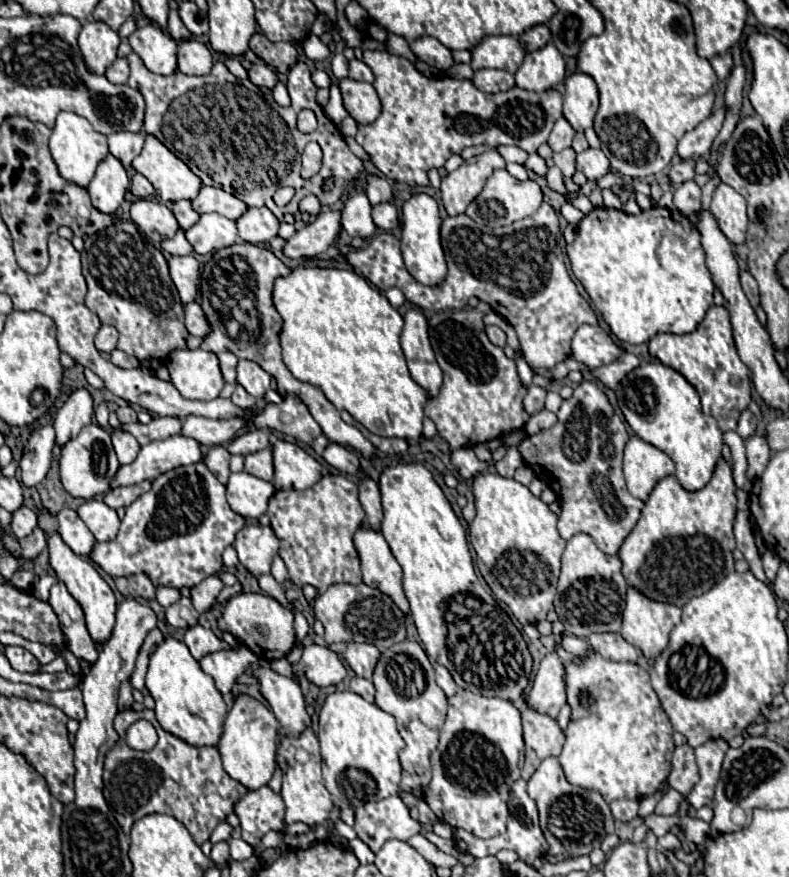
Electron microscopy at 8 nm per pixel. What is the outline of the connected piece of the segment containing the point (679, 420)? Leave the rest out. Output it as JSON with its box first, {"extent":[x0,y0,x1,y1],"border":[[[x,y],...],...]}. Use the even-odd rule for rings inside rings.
{"extent":[615,361,723,491],"border":[[[651,361],[641,363],[635,371],[631,371],[619,383],[615,393],[619,409],[633,433],[671,457],[677,469],[675,477],[679,479],[681,487],[687,491],[703,489],[713,477],[715,465],[721,459],[723,433],[713,417],[703,415],[699,395],[693,385],[675,369],[659,361]]]}

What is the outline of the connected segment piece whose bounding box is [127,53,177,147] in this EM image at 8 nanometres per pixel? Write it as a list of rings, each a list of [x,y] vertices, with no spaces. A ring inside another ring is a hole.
[[[129,53],[127,57],[130,67],[130,75],[127,84],[139,91],[145,99],[145,125],[143,131],[147,135],[153,135],[167,147],[169,142],[165,143],[165,138],[161,132],[161,119],[167,111],[167,103],[173,101],[173,97],[177,97],[173,93],[173,75],[163,77],[163,75],[155,75],[151,73],[143,61],[137,57],[137,53]]]

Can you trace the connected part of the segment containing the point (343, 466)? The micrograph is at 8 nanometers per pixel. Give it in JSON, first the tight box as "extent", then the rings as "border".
{"extent":[323,443,361,475],"border":[[[331,443],[325,453],[323,453],[323,459],[335,467],[337,471],[341,471],[343,475],[355,475],[361,471],[361,463],[359,463],[359,457],[355,453],[351,453],[349,449],[341,447],[341,445],[335,445]]]}

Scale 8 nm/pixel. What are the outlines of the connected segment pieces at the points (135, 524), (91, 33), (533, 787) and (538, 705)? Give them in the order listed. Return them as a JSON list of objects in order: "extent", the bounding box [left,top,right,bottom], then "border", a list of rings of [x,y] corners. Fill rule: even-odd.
[{"extent":[91,461,245,587],"border":[[[203,461],[171,469],[169,473],[159,475],[147,493],[137,497],[133,505],[127,507],[127,513],[121,521],[121,529],[117,533],[117,539],[109,543],[97,543],[91,561],[97,563],[107,575],[111,577],[127,577],[127,575],[139,575],[145,573],[153,581],[155,587],[167,585],[167,587],[195,587],[205,577],[217,575],[223,569],[223,551],[225,547],[233,545],[237,531],[241,531],[245,525],[245,517],[235,513],[227,499],[225,499],[225,485],[209,473],[207,465]]]},{"extent":[79,21,119,75],"border":[[[89,21],[83,25],[79,33],[79,49],[85,61],[85,67],[91,73],[105,75],[107,67],[115,61],[117,57],[117,47],[119,47],[119,35],[101,21]]]},{"extent":[527,757,615,859],"border":[[[547,757],[545,761],[541,761],[537,771],[529,779],[527,791],[529,797],[535,799],[539,809],[541,831],[549,845],[547,855],[565,855],[567,859],[589,855],[593,849],[601,845],[605,835],[615,831],[615,819],[605,799],[595,791],[571,785],[563,775],[557,757]]]},{"extent":[529,651,565,717],"border":[[[551,651],[541,659],[533,687],[529,691],[529,705],[541,713],[557,717],[565,703],[565,665],[561,657]]]}]

